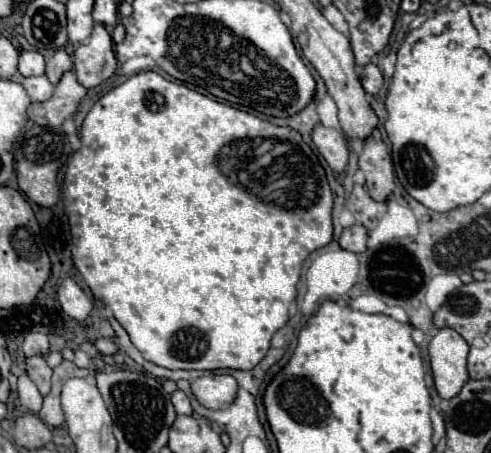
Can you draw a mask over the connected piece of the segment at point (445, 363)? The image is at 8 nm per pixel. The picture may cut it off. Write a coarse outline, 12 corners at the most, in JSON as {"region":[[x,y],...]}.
{"region":[[442,327],[428,353],[438,395],[468,381],[468,343]]}

